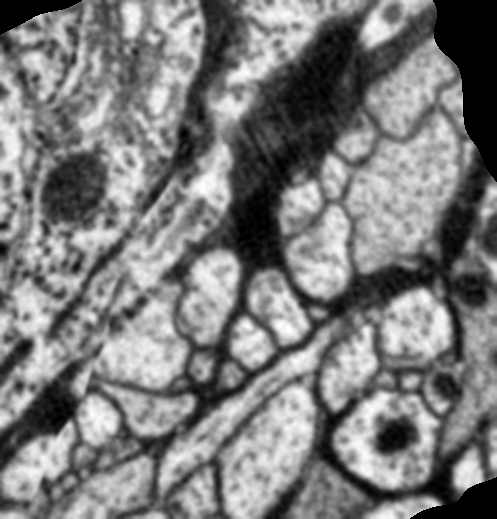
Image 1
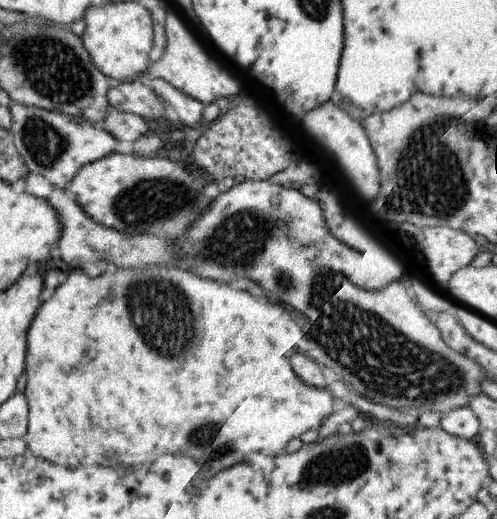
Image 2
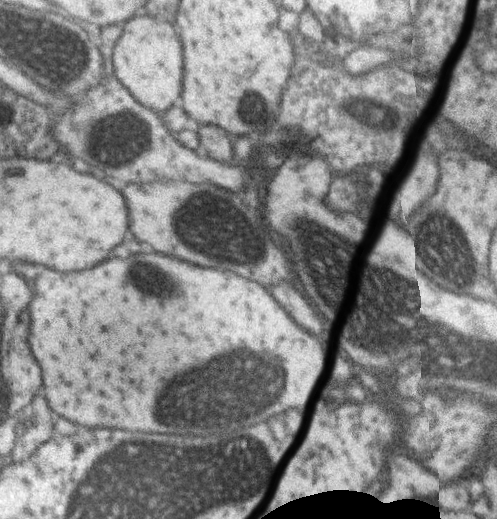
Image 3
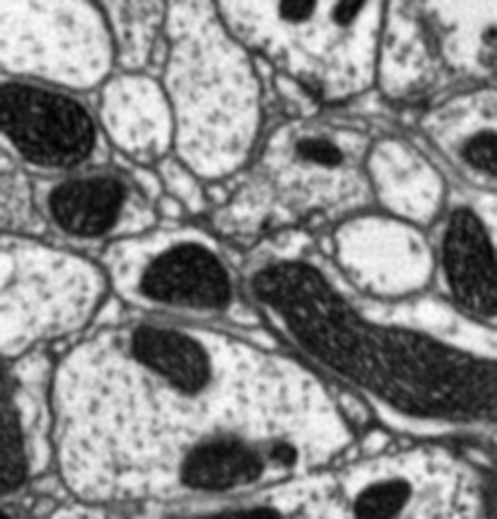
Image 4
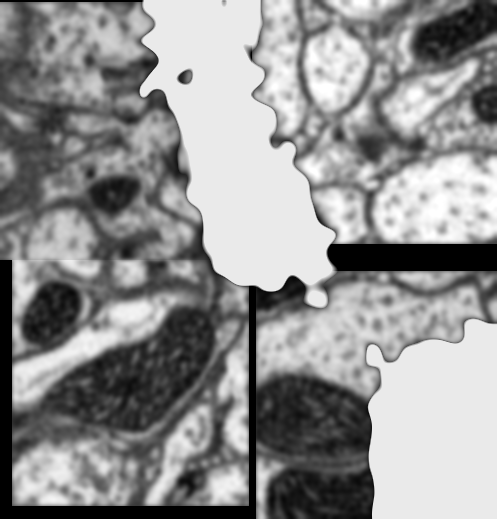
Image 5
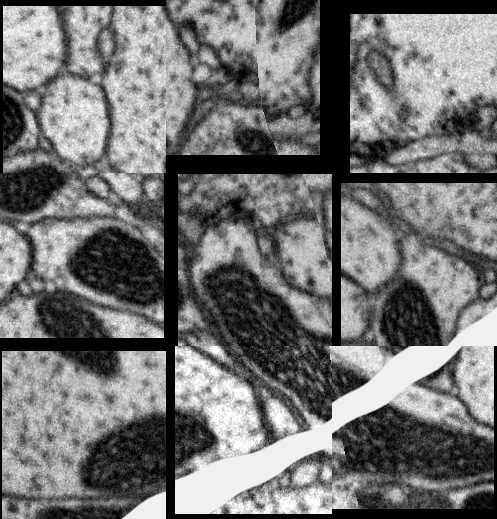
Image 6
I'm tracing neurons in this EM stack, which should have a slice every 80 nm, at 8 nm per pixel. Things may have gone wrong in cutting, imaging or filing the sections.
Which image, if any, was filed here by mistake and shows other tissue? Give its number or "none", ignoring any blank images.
1

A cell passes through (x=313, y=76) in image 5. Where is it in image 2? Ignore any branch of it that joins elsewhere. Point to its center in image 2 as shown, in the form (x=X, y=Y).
(x=118, y=36)

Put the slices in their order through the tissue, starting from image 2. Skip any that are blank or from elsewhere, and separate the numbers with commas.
2, 4, 6, 3, 5

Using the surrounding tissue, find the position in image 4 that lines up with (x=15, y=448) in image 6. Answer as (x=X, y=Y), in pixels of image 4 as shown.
(x=96, y=450)

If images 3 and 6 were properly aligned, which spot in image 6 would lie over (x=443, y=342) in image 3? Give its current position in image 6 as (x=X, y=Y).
(x=410, y=433)

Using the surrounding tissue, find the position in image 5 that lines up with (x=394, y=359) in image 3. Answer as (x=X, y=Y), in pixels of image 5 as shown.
(x=116, y=439)

